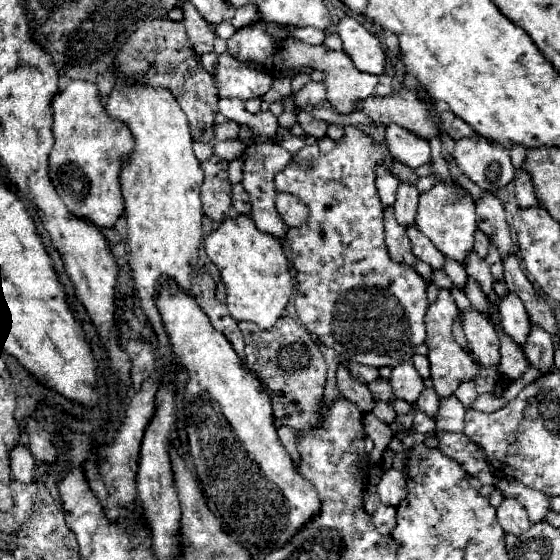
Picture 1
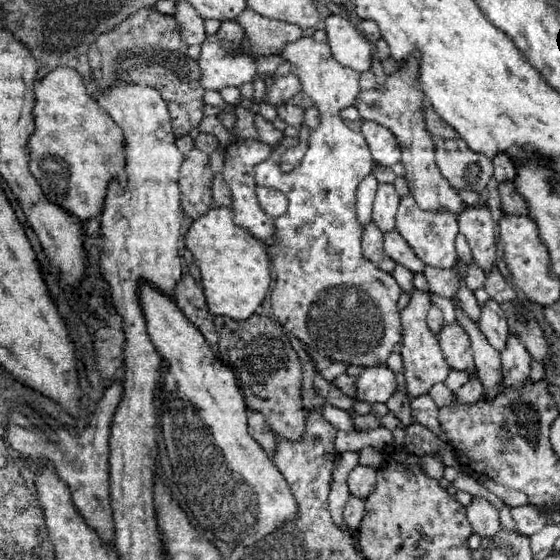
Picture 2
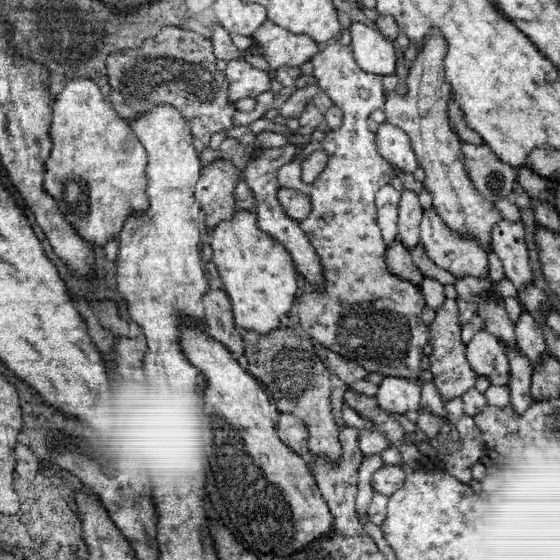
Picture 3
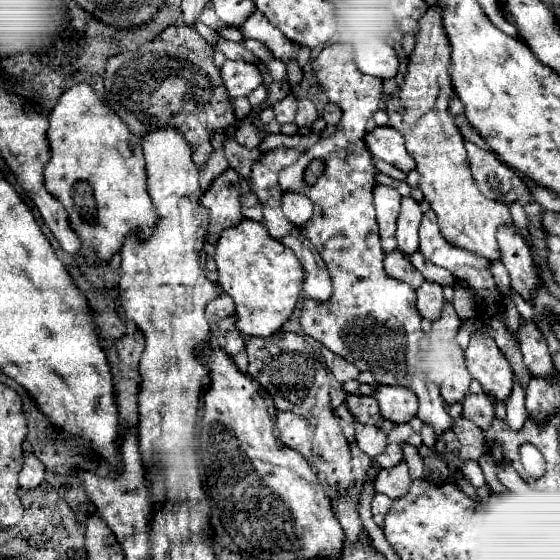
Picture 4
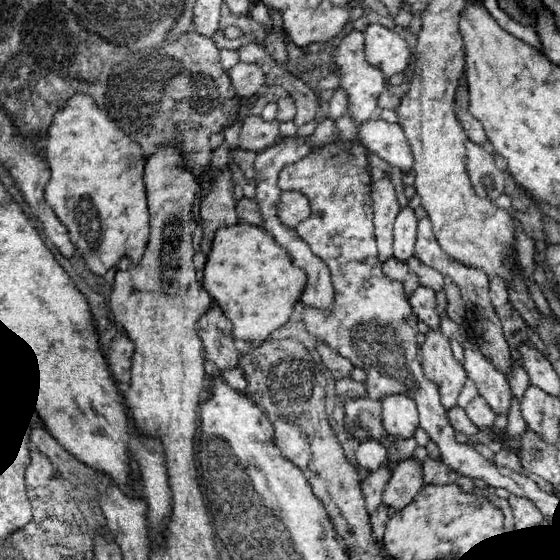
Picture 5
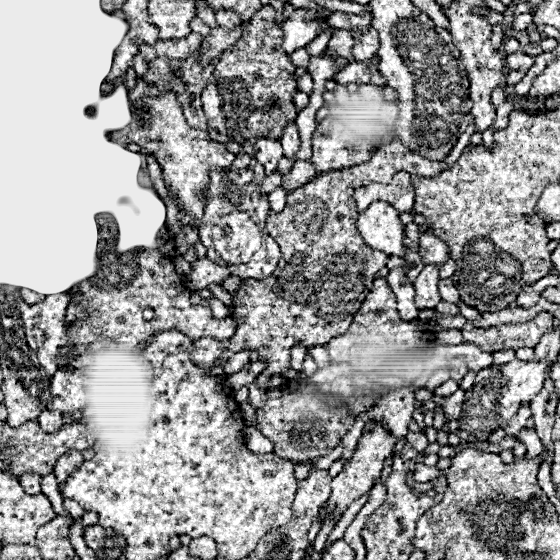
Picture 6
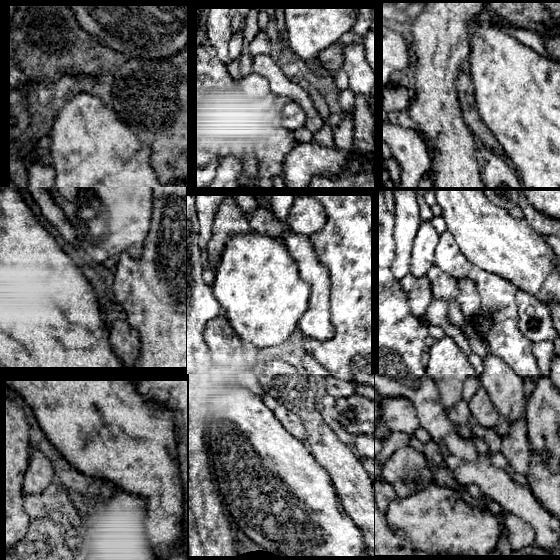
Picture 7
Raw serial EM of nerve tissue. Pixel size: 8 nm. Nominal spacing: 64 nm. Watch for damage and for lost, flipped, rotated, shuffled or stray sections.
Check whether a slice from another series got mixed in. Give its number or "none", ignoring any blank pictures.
6

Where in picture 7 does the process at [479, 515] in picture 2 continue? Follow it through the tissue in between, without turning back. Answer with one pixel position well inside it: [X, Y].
[520, 534]

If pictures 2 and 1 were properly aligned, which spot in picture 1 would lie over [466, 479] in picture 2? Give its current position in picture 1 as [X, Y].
[497, 481]

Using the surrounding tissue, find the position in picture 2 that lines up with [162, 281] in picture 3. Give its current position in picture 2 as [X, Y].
[142, 272]

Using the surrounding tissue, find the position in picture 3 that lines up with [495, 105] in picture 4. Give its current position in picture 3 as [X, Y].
[496, 101]

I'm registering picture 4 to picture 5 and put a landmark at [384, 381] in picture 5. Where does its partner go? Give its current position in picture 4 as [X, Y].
[384, 382]

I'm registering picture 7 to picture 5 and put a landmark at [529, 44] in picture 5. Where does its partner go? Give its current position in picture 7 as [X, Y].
[527, 42]

